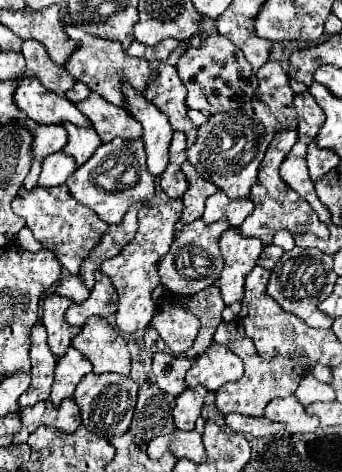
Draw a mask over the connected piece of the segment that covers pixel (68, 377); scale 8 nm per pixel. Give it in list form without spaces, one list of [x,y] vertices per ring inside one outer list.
[[[69,347],[69,353],[65,353],[65,357],[61,357],[61,361],[57,361],[55,367],[55,381],[51,387],[53,405],[59,407],[63,399],[71,399],[79,381],[91,371],[93,365],[89,365],[89,359],[85,359],[77,349]]]

